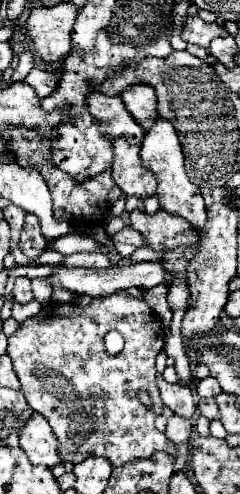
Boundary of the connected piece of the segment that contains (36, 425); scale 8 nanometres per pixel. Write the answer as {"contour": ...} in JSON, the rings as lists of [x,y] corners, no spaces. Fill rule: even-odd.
{"contour":[[[34,413],[32,419],[20,429],[20,447],[34,465],[54,467],[60,463],[58,439],[54,437],[46,417]]]}

